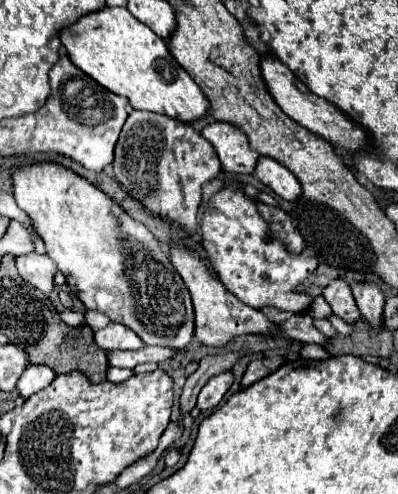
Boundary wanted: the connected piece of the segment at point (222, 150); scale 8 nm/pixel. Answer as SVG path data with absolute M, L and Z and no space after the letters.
M210 123L202 129L204 139L214 147L222 169L238 175L252 175L258 153L248 145L248 139L242 131L228 123Z

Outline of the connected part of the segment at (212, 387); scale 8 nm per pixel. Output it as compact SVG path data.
M222 373L222 375L216 375L212 377L200 391L198 395L198 409L200 411L210 411L210 409L216 409L218 403L222 401L224 393L230 389L232 385L232 373Z

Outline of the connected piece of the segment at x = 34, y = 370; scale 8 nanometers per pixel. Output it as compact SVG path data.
M30 365L20 377L16 389L22 397L30 397L54 381L56 373L48 365Z

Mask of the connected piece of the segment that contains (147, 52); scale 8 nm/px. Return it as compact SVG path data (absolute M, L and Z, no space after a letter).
M104 7L98 13L84 15L60 33L60 41L68 49L74 65L112 93L128 97L132 109L164 113L182 123L194 123L208 115L208 97L188 77L186 69L176 63L168 43L140 23L128 9Z

